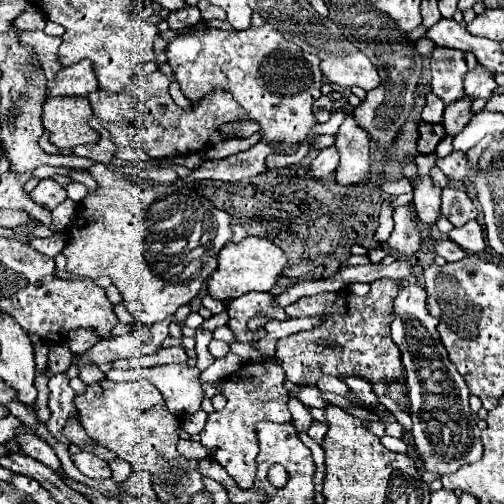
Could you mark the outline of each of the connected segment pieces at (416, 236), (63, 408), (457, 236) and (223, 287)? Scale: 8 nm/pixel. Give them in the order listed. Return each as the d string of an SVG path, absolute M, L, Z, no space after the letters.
M411 204L395 208L395 214L393 214L395 228L387 240L389 246L393 250L397 250L407 260L415 260L415 254L417 254L421 240L423 240L423 232L411 220L413 216L415 216L415 208Z
M65 372L53 374L53 376L49 378L49 390L51 390L51 394L49 394L51 418L47 420L47 428L49 428L49 432L51 432L57 440L65 442L63 436L61 436L61 430L63 430L67 418L77 412L77 408L75 408L75 404L73 404L75 392L73 392L73 388L69 386L69 378L65 376Z
M471 220L467 222L465 226L461 228L453 228L447 236L449 240L453 240L455 244L459 244L463 250L471 252L471 254L477 254L477 252L483 252L485 250L485 238L483 238L483 230L481 226L477 224L477 220Z
M247 236L237 244L227 242L217 256L217 270L211 274L207 282L209 296L215 300L225 300L225 298L233 300L247 292L269 292L285 264L287 264L287 258L283 250L265 238Z

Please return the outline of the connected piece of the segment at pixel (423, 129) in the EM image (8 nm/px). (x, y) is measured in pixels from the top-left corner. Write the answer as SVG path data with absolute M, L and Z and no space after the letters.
M419 122L417 130L419 130L419 138L417 138L417 152L419 154L431 154L435 150L435 146L439 144L439 140L445 136L443 124Z

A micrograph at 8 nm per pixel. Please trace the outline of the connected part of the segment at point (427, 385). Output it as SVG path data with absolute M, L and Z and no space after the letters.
M403 278L401 290L393 300L395 320L391 324L391 338L401 350L405 368L405 382L411 400L413 438L425 458L429 472L453 474L467 462L477 462L483 456L481 430L477 428L477 414L469 410L469 388L463 376L455 370L447 358L435 326L439 318L433 318L425 308L425 288L417 280Z

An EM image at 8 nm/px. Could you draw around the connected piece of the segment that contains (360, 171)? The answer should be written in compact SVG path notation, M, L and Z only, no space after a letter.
M345 118L339 126L335 146L341 154L339 168L335 172L337 184L349 186L369 176L369 136L355 124L353 118Z

